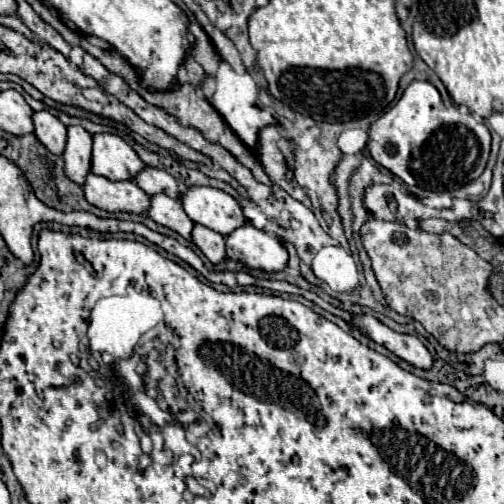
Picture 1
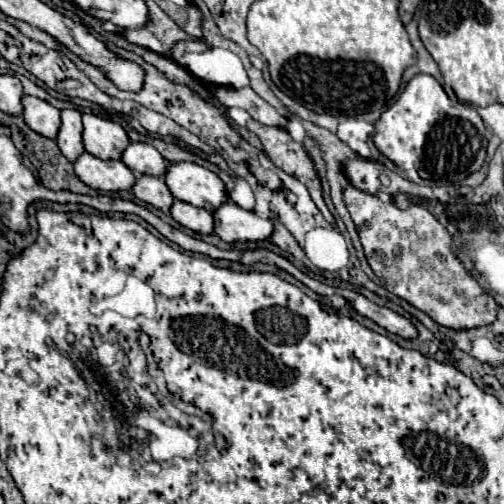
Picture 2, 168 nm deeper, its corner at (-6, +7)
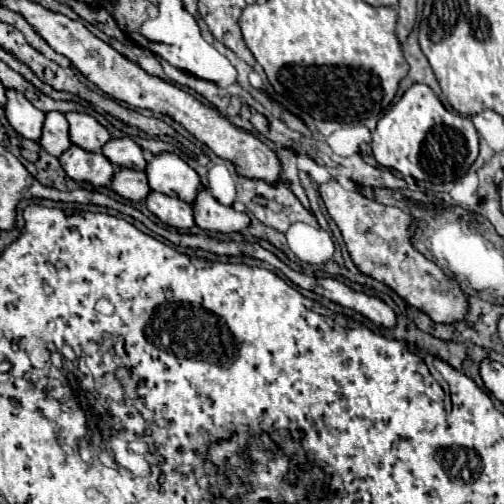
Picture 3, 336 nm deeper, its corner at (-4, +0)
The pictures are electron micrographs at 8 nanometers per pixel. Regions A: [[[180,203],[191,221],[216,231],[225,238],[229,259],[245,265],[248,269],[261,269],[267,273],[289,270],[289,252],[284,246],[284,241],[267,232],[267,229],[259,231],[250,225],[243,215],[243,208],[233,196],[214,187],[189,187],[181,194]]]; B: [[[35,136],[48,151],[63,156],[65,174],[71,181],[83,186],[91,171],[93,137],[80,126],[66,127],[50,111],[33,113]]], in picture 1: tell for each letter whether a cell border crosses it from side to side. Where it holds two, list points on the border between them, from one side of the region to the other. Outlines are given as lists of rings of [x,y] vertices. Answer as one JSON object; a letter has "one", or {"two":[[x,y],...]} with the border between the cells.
{"A":{"two":[[248,224],[238,226],[224,237]]},"B":{"two":[[67,127],[66,145],[62,155]]}}

